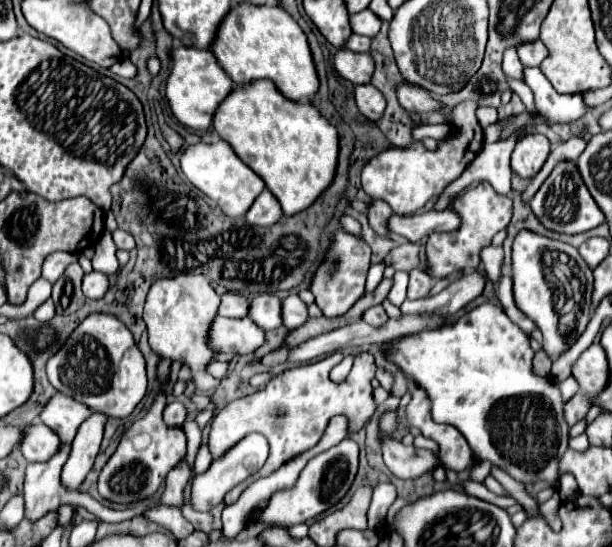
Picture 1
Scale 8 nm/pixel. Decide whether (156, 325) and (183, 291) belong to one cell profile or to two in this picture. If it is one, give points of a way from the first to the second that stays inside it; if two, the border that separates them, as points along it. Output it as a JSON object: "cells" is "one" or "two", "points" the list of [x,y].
{"cells":"one","points":[[178,308]]}

